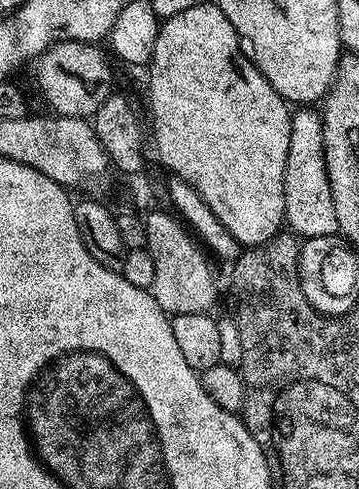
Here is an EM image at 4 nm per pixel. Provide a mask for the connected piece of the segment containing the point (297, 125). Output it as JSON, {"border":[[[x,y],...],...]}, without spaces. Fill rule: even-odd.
{"border":[[[298,107],[290,115],[288,163],[284,167],[284,211],[285,224],[291,225],[299,238],[332,237],[338,233],[336,207],[332,203],[332,187],[326,170],[324,123],[321,112],[314,107]]]}

